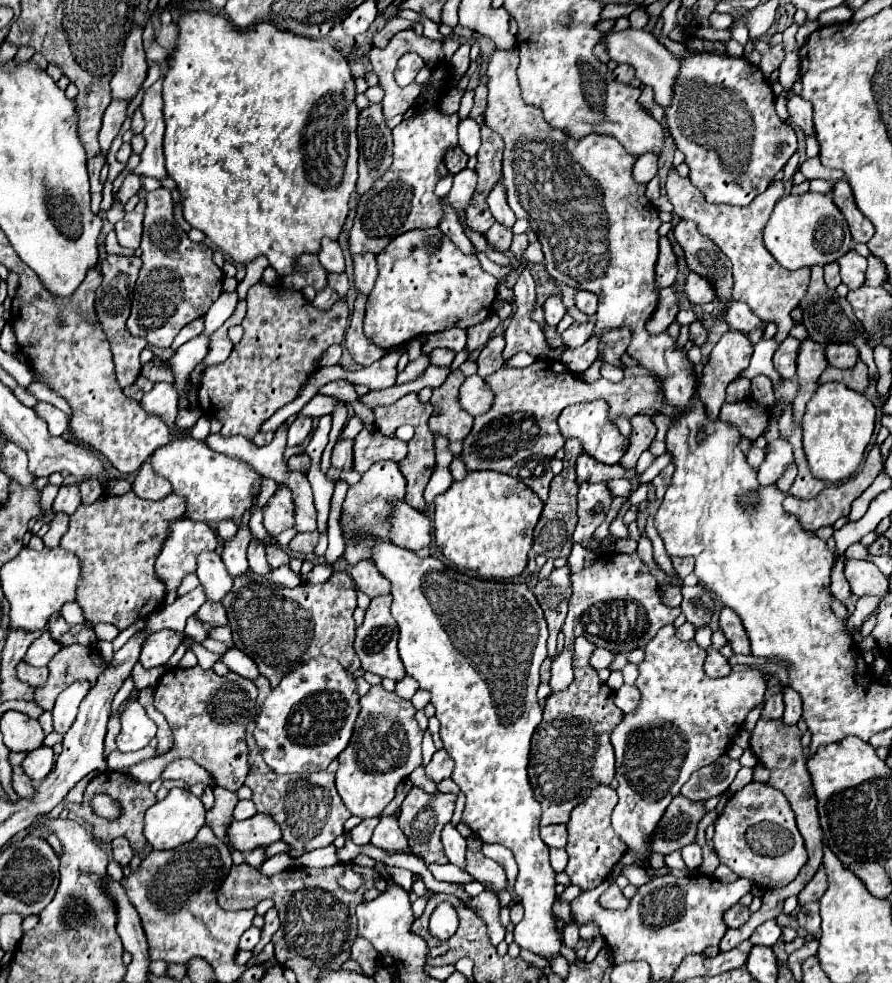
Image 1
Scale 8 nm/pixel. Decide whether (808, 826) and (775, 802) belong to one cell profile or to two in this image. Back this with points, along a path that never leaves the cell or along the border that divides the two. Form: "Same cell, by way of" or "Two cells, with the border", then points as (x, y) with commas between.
Two cells, with the border (795, 879), (801, 868), (807, 863), (808, 852), (789, 801), (781, 790), (773, 788), (768, 784)

